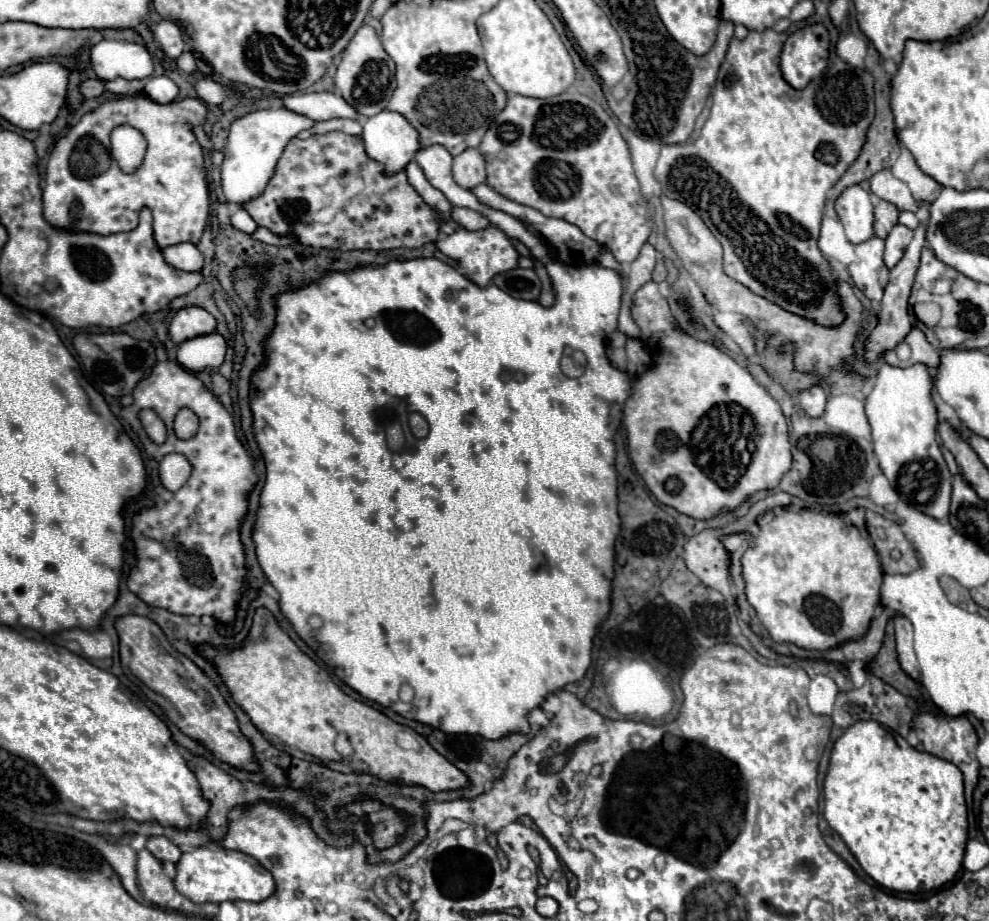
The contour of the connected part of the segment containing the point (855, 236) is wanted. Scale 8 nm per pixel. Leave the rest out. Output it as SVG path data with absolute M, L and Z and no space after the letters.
M861 186L847 188L835 202L835 210L851 244L873 238L873 198Z

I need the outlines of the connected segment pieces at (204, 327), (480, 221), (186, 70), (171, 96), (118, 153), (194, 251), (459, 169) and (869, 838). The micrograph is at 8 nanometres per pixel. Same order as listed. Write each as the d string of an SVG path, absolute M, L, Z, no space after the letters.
M187 306L175 312L168 326L168 333L171 340L179 344L187 338L216 331L216 324L216 319L201 306Z
M453 208L451 218L459 226L465 226L467 230L481 230L481 228L489 226L489 220L483 214L475 212L475 210L467 210L467 208Z
M183 52L177 60L177 70L181 76L193 76L197 72L197 64L195 64L195 58L191 56L191 52Z
M147 78L143 90L149 98L153 98L155 102L161 102L161 104L173 102L177 96L177 86L169 78Z
M117 126L111 132L111 156L117 160L119 168L125 172L135 172L145 156L147 140L133 126Z
M175 244L163 250L163 258L169 266L183 272L201 272L204 258L195 244Z
M469 148L453 158L453 178L465 190L485 182L485 160L477 148Z
M855 722L837 738L823 780L823 798L825 820L843 838L861 868L883 888L923 894L953 880L961 870L967 842L961 770L947 760L915 750L905 738L879 726L879 722Z

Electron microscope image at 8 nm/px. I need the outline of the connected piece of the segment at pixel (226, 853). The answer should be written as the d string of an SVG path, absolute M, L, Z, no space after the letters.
M199 846L191 852L181 854L179 862L175 864L175 890L181 892L185 898L203 904L203 902L225 902L225 900L251 900L261 902L275 892L273 876L251 856L239 850L225 850L225 848L207 848Z

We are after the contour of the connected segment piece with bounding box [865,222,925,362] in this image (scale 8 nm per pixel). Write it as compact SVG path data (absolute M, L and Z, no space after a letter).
M921 222L915 230L915 236L911 240L911 244L907 246L905 250L905 256L901 258L901 262L891 270L891 278L889 278L889 284L885 288L885 296L883 296L883 302L881 302L881 310L879 310L879 322L877 322L877 328L871 332L867 344L865 344L865 360L867 362L873 362L877 360L881 354L885 354L887 350L891 350L893 346L897 346L907 334L909 330L913 328L911 324L911 318L907 314L907 300L909 300L909 292L911 292L911 286L913 286L913 280L915 280L915 272L919 268L919 256L921 256L921 250L925 246L925 222Z

